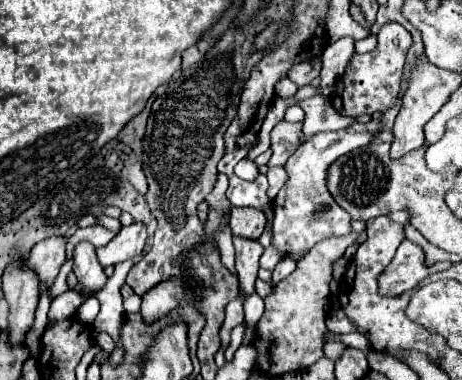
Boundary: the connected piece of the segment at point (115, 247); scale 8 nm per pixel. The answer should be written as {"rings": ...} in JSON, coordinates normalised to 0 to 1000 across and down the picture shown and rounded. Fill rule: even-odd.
{"rings":[[[288,584],[275,600],[262,600],[262,611],[223,653],[210,653],[210,679],[219,700],[245,700],[266,684],[284,684],[305,674],[310,647],[318,632],[318,605],[310,584]]]}

